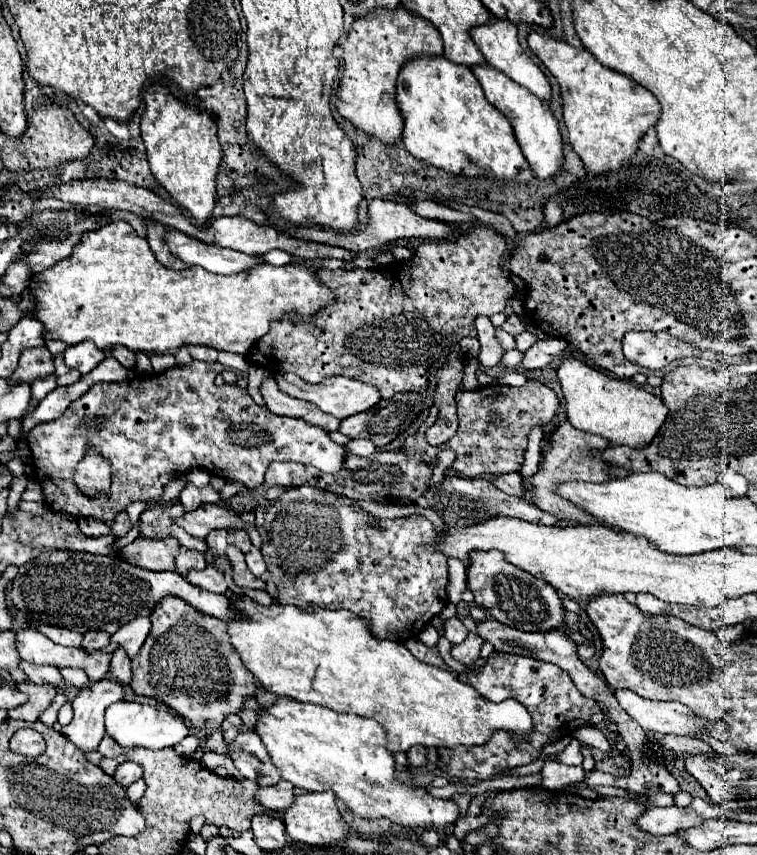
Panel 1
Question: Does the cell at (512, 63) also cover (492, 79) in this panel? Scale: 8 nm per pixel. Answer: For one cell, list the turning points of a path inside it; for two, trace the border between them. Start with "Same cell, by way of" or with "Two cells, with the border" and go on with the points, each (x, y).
Two cells, with the border (486, 63), (503, 72), (505, 76), (514, 80), (517, 84), (524, 86), (544, 103), (548, 103)

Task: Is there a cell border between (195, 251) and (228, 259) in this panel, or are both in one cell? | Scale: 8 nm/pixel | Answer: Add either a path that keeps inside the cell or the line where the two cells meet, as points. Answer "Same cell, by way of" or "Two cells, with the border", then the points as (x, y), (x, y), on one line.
Same cell, by way of (197, 260)

